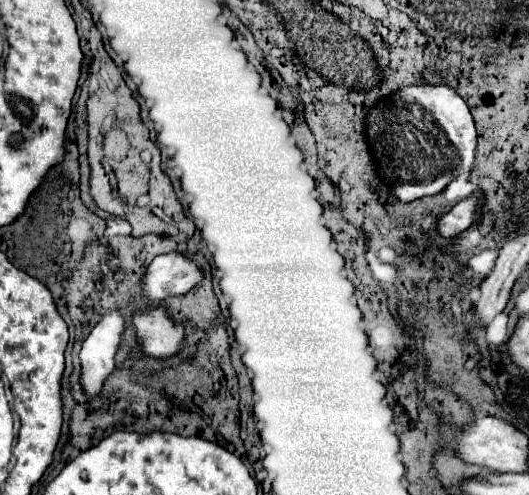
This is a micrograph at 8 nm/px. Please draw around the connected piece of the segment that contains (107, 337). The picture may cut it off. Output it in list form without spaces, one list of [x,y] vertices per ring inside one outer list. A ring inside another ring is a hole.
[[[109,311],[83,341],[81,357],[81,389],[85,397],[97,397],[103,389],[103,381],[115,369],[115,351],[119,347],[125,329],[125,319],[119,311]]]

